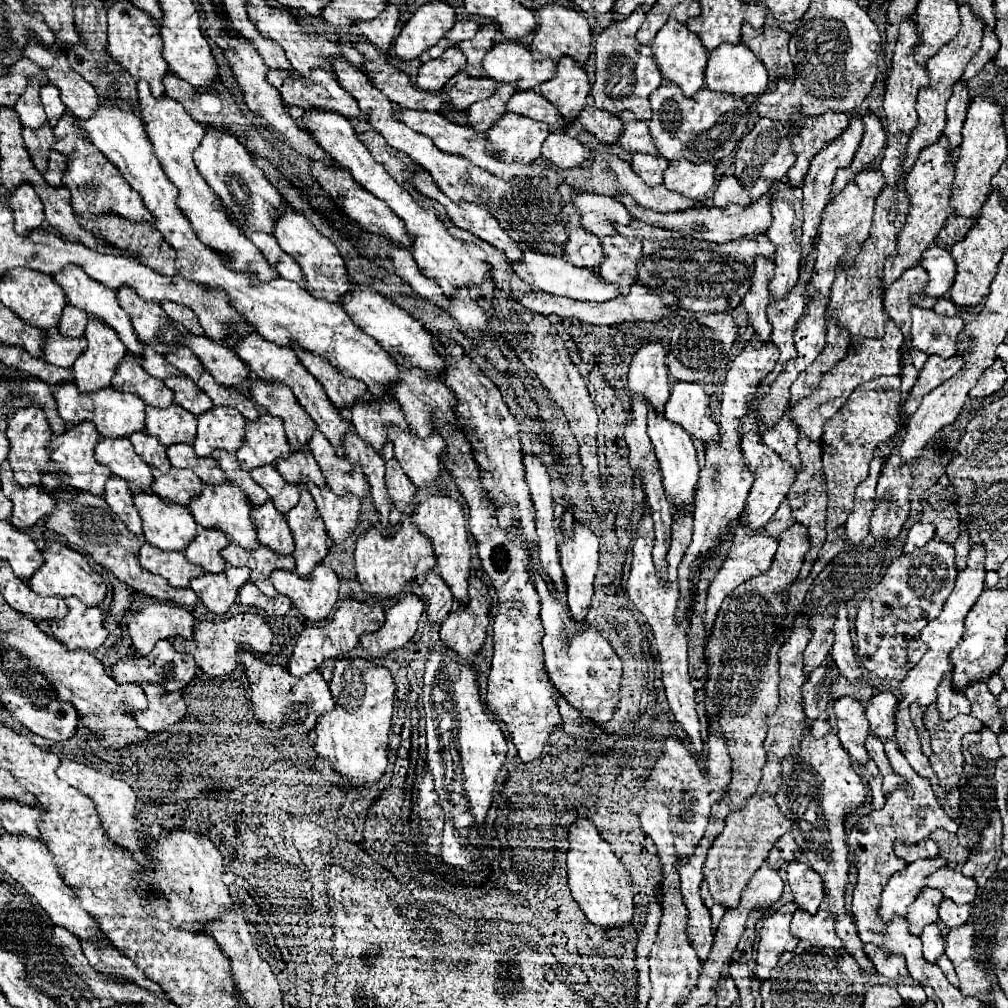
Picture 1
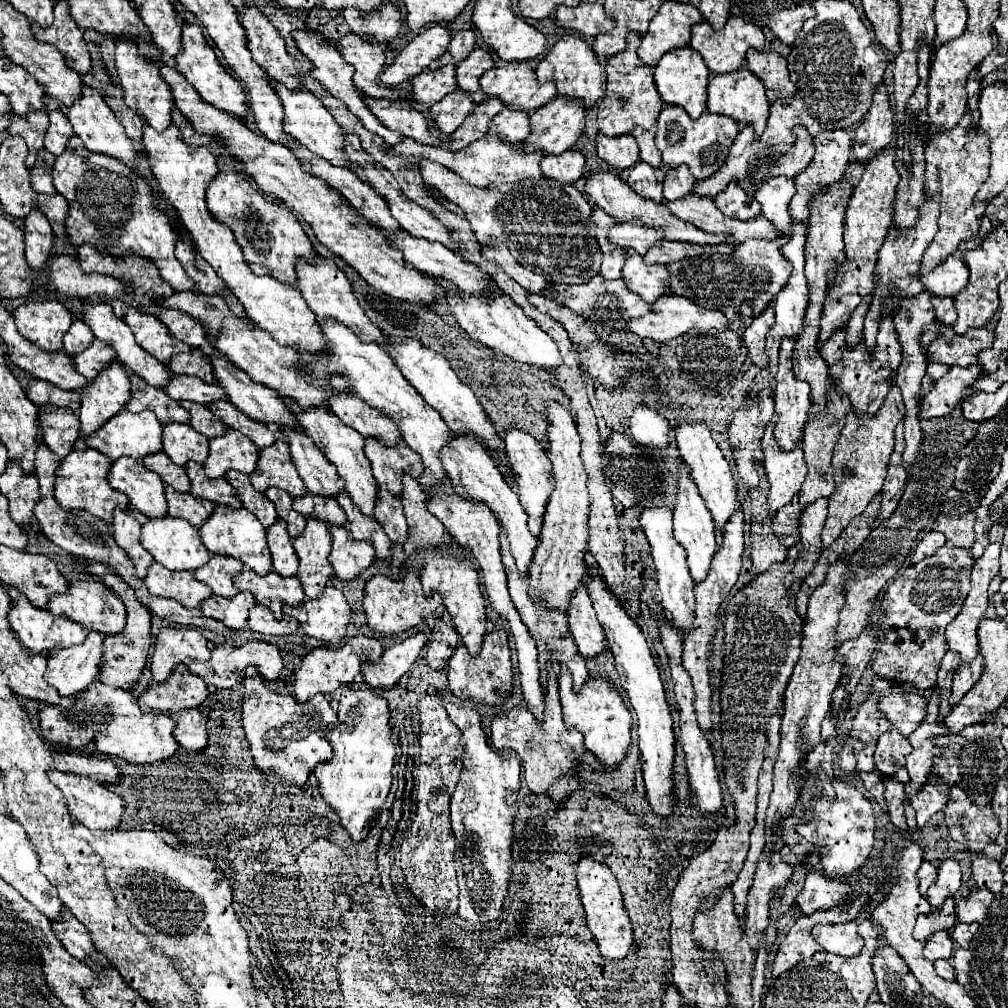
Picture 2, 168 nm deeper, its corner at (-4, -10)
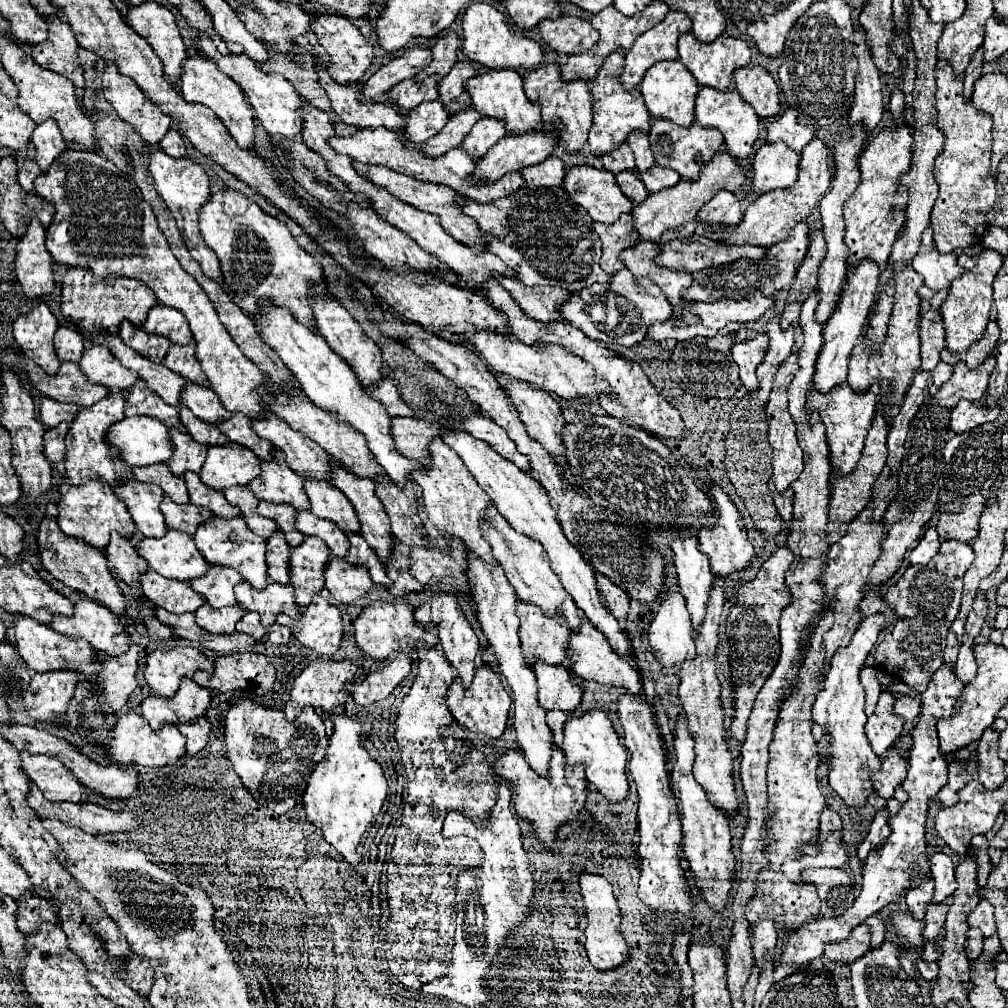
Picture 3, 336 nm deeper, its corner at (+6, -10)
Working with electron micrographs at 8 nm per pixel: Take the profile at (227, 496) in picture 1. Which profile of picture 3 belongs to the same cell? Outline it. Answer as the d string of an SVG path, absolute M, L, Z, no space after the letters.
M213 517L207 523L203 523L201 529L197 529L193 539L197 543L197 549L207 559L207 563L237 569L259 591L263 591L269 585L267 563L265 563L265 539L253 535L253 531L249 531L243 517L235 517L235 519Z

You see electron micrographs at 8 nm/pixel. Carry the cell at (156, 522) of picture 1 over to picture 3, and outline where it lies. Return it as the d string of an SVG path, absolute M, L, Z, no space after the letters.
M169 529L161 539L143 539L137 551L153 571L167 579L191 581L203 577L209 567L205 557L197 551L193 537L183 531Z

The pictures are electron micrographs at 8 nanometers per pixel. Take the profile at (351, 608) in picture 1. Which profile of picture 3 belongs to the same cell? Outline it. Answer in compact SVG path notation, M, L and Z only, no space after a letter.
M317 659L311 665L307 665L303 669L303 673L295 679L293 691L291 691L291 699L285 705L285 715L289 721L295 721L301 713L303 707L311 705L315 709L335 709L339 705L343 705L349 699L349 693L345 691L347 683L353 683L357 673L357 667L351 661L327 661L327 659Z

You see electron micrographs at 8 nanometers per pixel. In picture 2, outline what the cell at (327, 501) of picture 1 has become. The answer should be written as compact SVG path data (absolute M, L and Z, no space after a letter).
M329 525L329 533L333 539L333 549L329 553L329 561L333 565L333 573L339 579L353 579L365 567L369 567L375 559L373 543L367 539L357 541L351 537L345 525Z

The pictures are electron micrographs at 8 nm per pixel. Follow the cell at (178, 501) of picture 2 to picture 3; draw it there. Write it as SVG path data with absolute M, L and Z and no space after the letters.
M169 497L163 499L161 511L165 515L169 529L177 529L177 531L183 531L187 535L193 535L201 523L213 519L213 513L209 509L199 509L191 503L177 505Z

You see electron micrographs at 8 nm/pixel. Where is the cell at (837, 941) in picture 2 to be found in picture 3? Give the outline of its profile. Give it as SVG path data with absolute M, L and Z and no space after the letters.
M859 925L853 929L851 937L833 945L825 945L825 957L831 961L853 963L863 957L871 949L871 929L867 925Z

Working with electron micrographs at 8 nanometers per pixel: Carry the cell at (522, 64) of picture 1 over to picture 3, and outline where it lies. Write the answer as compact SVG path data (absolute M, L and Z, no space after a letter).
M501 69L501 71L487 71L485 75L477 75L471 77L465 83L467 93L473 99L473 107L485 115L485 117L493 117L493 119L501 119L507 127L509 135L517 135L517 133L529 133L529 131L539 131L541 129L541 109L535 103L529 103L525 91L523 91L523 79L519 73L509 71L509 69Z

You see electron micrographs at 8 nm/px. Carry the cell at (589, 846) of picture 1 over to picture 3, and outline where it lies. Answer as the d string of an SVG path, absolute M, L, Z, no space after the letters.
M583 873L579 877L581 881L581 895L585 899L585 909L587 909L587 929L585 929L585 949L587 949L587 957L593 963L595 969L601 971L609 971L609 969L617 969L621 967L627 959L629 959L629 951L627 945L623 941L623 935L619 931L619 921L621 921L621 913L617 907L617 899L613 895L613 887L611 883L601 877L601 875L589 875Z

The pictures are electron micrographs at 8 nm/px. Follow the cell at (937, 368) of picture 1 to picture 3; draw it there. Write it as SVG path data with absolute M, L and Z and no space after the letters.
M989 357L981 367L975 369L969 369L963 361L957 363L951 379L939 389L939 393L933 399L937 399L941 407L955 407L959 399L981 401L987 393L987 383L995 365L995 357Z

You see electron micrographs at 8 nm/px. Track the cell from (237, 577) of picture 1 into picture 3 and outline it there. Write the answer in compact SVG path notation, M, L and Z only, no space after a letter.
M207 603L203 607L199 607L199 611L195 613L197 625L213 635L229 635L235 633L235 623L243 617L243 609L239 605L233 607L221 607L221 609L213 609Z

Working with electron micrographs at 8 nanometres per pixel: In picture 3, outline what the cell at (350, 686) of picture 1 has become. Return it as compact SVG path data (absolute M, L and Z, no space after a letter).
M335 715L335 731L329 739L327 753L311 773L303 795L305 819L321 829L325 841L333 845L343 859L355 866L361 861L367 829L375 823L387 797L387 780L381 767L361 747L361 725L355 717Z

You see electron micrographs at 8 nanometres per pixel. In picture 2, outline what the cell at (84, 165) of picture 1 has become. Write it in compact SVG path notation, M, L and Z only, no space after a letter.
M71 135L67 149L55 157L53 185L71 207L67 217L67 233L71 237L71 245L91 243L97 245L103 253L133 253L153 259L161 271L161 277L171 283L175 291L197 291L195 283L185 275L175 257L177 233L171 221L155 209L151 189L135 171L123 167L123 163L107 155L87 151L83 141L77 135Z

